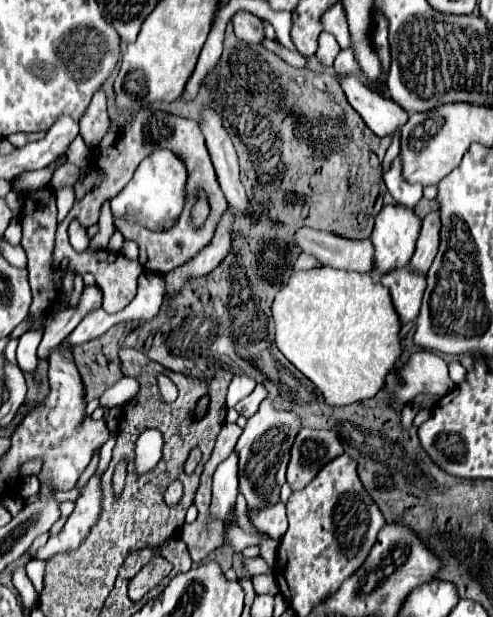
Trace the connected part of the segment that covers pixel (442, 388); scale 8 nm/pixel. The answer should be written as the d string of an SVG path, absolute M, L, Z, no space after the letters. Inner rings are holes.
M418 351L410 355L406 365L386 377L384 389L398 397L398 401L410 403L420 393L444 397L454 389L454 383L448 377L448 367L440 355L432 351Z

